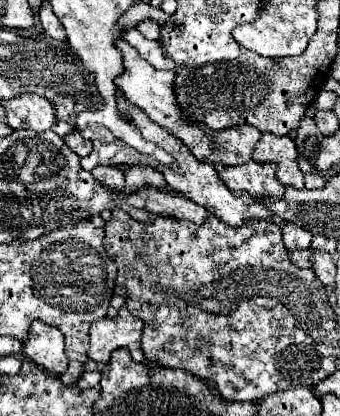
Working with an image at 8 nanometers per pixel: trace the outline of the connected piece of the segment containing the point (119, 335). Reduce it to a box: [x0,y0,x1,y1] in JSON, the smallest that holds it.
[87,306,145,364]

